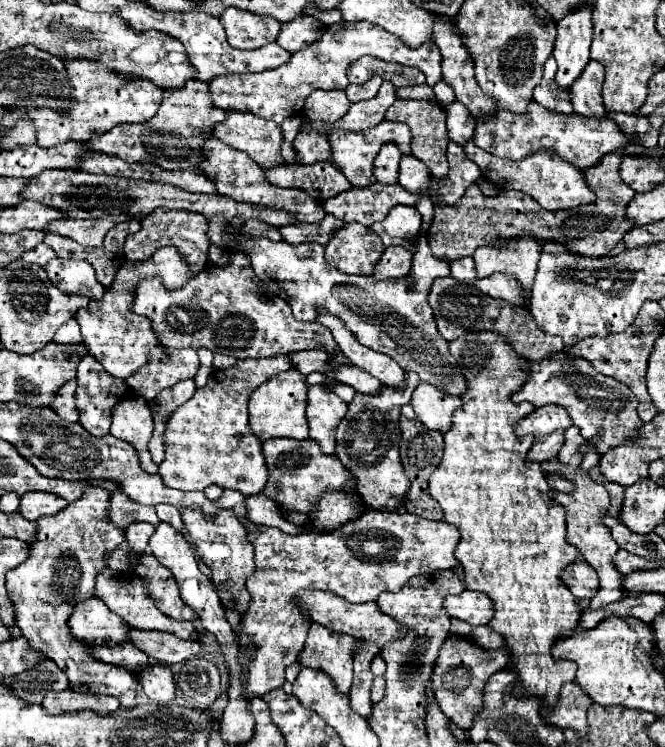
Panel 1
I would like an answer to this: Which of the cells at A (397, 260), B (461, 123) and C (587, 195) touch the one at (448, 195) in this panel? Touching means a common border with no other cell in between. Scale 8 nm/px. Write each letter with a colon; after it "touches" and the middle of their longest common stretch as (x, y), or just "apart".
A: apart
B: touches (456, 143)
C: touches (473, 161)

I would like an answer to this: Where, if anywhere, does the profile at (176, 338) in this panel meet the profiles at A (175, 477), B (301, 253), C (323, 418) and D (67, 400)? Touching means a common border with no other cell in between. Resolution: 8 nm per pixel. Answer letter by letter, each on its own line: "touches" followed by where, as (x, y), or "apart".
A: touches (256, 358)
B: touches (270, 289)
C: apart
D: apart

